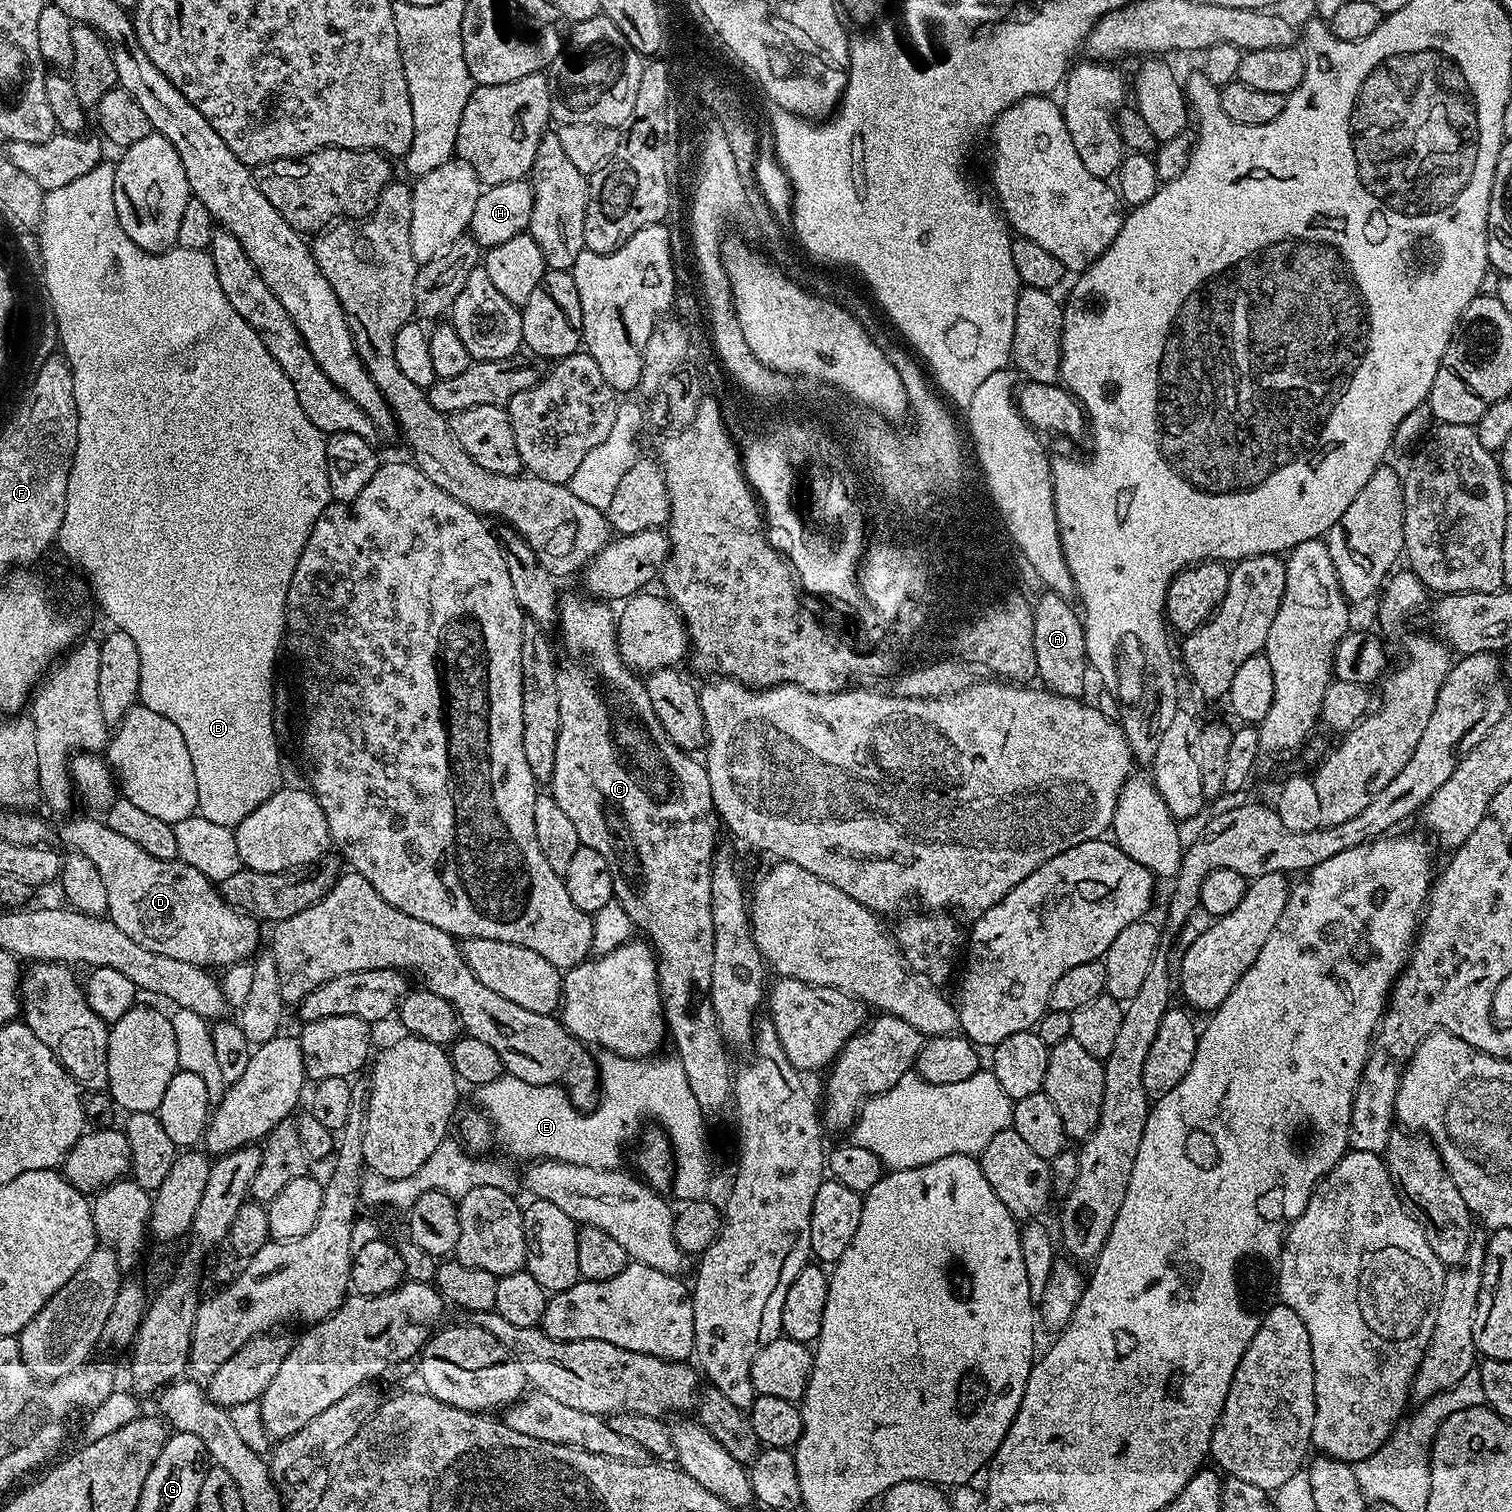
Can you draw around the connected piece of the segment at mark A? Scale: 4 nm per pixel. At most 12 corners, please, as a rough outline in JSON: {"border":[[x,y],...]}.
{"border":[[1061,593],[1031,605],[1036,675],[1079,697],[1090,668],[1081,613]]}

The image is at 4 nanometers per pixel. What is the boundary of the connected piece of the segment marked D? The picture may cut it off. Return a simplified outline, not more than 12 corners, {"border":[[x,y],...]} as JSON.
{"border":[[103,819],[64,828],[107,919],[199,968],[255,957],[256,917]]}

